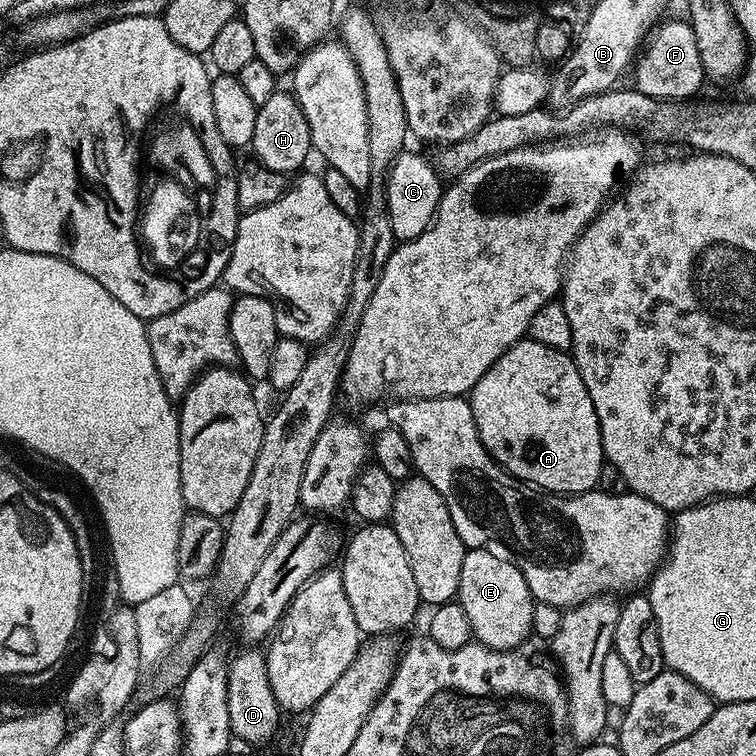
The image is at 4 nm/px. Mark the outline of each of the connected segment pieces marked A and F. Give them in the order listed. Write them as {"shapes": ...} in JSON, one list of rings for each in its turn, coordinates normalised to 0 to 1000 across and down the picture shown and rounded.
{"shapes":[[[[702,447],[687,450],[684,455],[677,455],[664,467],[657,476],[651,480],[648,489],[638,495],[638,500],[626,511],[622,520],[622,533],[630,567],[635,575],[640,594],[656,607],[656,612],[668,619],[676,630],[684,635],[692,635],[700,643],[708,643],[726,653],[761,653],[765,651],[784,649],[794,639],[794,623],[802,611],[799,597],[796,595],[796,579],[794,578],[794,565],[791,563],[791,548],[786,548],[786,532],[780,532],[780,521],[775,516],[775,505],[770,505],[770,495],[765,495],[765,484],[757,478],[751,466],[745,466],[728,458],[717,458],[717,452]]],[[[909,25],[889,26],[878,33],[853,63],[852,71],[840,83],[843,122],[872,132],[914,134],[915,127],[934,111],[927,73],[923,71],[922,52]]]]}

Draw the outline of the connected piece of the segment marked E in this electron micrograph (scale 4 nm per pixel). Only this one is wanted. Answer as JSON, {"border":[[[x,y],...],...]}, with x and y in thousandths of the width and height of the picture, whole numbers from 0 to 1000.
{"border":[[[643,725],[618,726],[611,738],[611,759],[606,765],[603,794],[616,807],[626,843],[646,857],[685,857],[704,835],[705,791],[696,765],[680,743],[648,733]]]}

